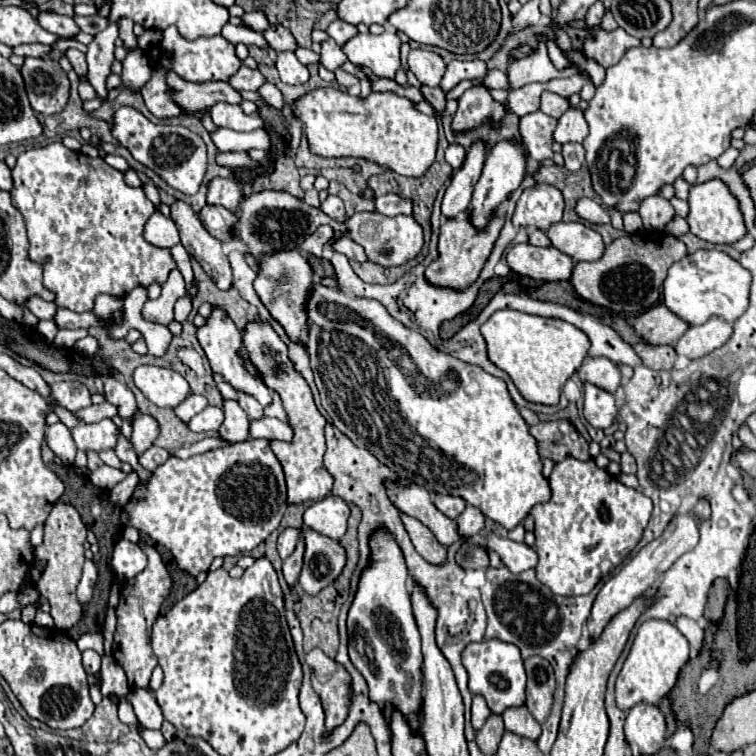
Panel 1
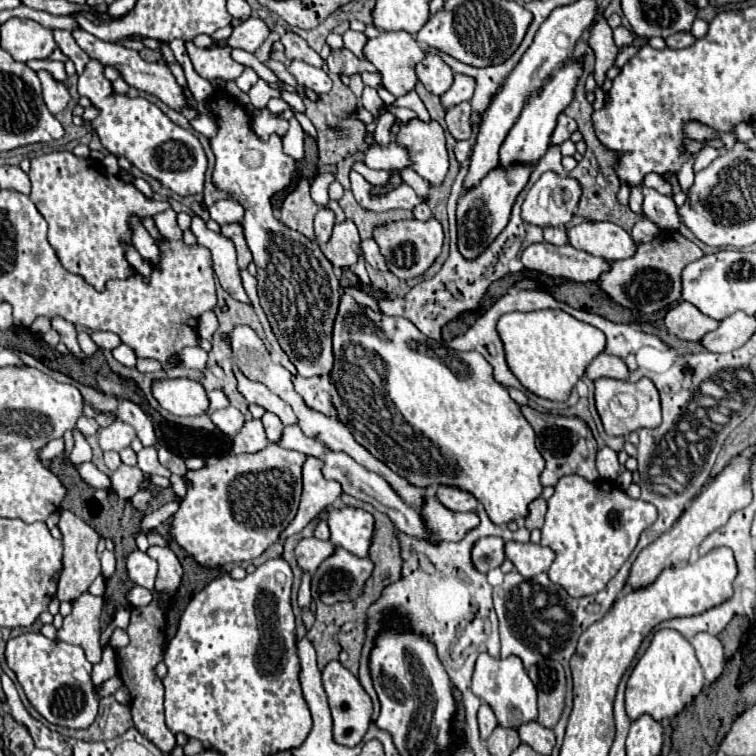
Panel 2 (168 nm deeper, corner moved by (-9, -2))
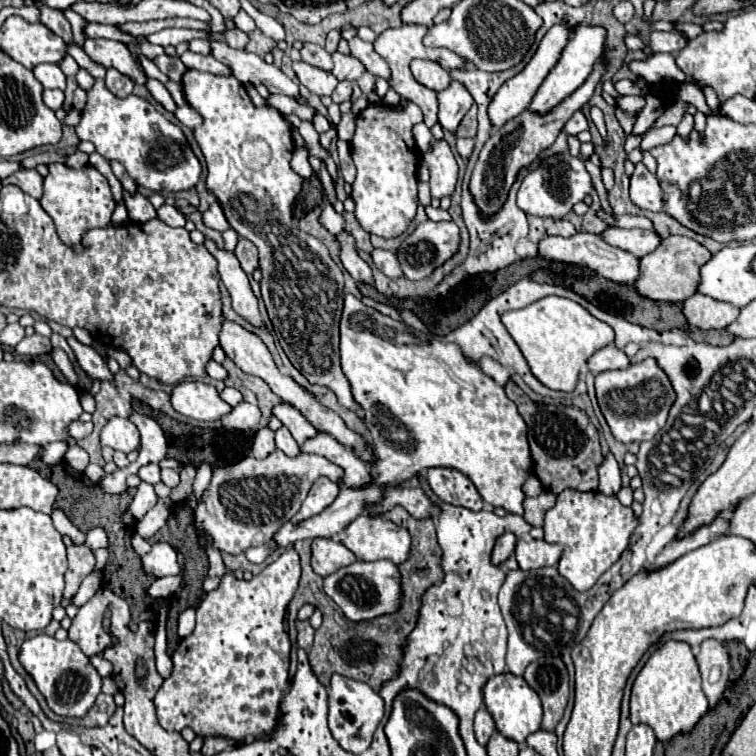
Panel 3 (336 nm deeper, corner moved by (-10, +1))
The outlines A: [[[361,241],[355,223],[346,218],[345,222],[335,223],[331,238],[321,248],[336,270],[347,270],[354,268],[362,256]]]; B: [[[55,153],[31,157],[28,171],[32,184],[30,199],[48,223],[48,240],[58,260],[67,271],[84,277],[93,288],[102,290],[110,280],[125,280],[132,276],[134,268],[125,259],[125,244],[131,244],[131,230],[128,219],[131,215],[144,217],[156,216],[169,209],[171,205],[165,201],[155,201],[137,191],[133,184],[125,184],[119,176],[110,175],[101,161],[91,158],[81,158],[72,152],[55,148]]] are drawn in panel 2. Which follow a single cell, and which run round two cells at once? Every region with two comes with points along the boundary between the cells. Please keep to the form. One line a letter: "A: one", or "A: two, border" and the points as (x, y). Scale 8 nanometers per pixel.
A: one
B: one

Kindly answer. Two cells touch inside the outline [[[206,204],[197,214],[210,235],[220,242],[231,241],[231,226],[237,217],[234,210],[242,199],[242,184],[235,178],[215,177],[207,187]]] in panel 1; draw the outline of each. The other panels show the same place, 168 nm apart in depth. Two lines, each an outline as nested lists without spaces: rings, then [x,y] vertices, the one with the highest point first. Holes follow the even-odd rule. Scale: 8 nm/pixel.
[[[215,177],[207,187],[206,204],[222,206],[229,211],[239,207],[242,199],[242,184],[235,178]]]
[[[205,204],[197,215],[210,235],[216,237],[220,242],[232,240],[230,230],[237,220],[233,211],[222,206]]]

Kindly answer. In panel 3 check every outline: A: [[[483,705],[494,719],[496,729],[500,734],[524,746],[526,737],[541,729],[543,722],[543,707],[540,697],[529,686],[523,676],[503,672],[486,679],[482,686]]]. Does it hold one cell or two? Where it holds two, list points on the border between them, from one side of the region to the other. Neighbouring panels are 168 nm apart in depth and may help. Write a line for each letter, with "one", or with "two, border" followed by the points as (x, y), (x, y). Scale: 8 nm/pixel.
A: one

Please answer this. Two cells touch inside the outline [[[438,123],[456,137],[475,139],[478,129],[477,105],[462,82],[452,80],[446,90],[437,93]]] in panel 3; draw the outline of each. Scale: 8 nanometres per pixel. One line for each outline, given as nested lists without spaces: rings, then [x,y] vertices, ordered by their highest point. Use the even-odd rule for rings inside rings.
[[[452,80],[446,90],[437,93],[438,123],[449,132],[456,133],[456,129],[466,112],[474,104],[472,95],[462,82]]]
[[[474,103],[462,118],[458,129],[456,129],[456,137],[463,138],[463,137],[470,137],[475,139],[478,129],[478,122],[477,122],[477,105]]]

